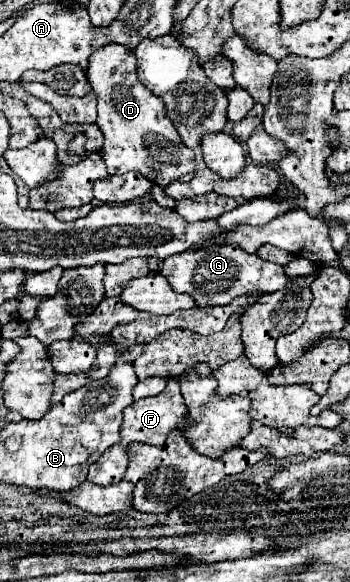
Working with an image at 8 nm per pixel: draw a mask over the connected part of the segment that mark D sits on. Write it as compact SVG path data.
M105 45L95 49L87 67L89 83L97 93L97 127L103 131L103 161L109 175L139 171L159 187L167 187L195 169L195 153L181 143L173 121L165 117L165 103L137 79L135 55L123 45Z

